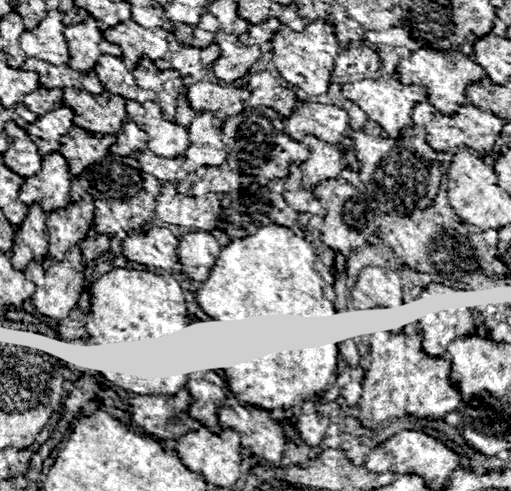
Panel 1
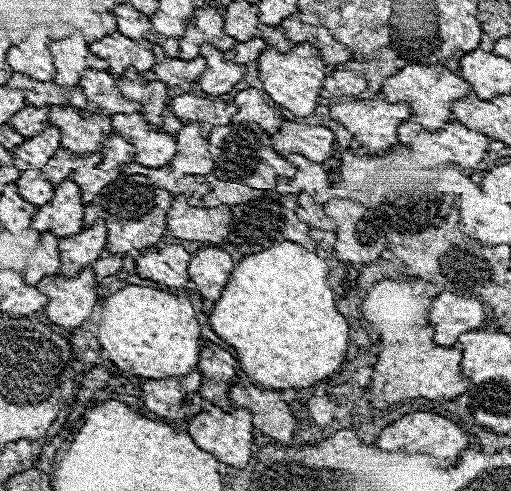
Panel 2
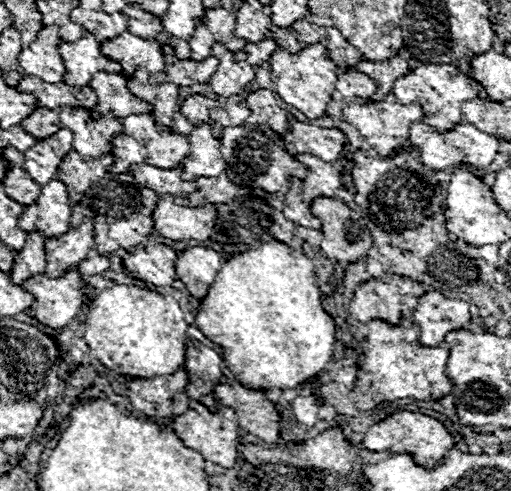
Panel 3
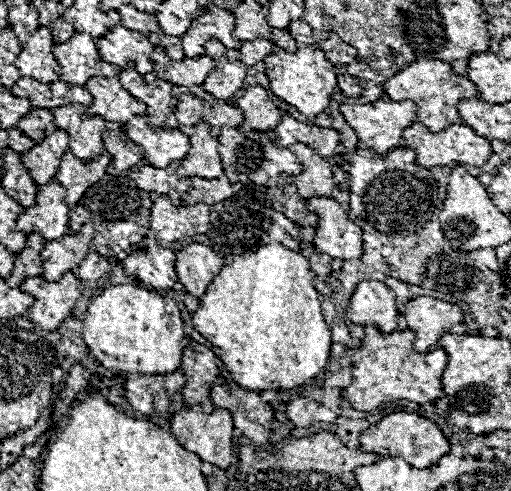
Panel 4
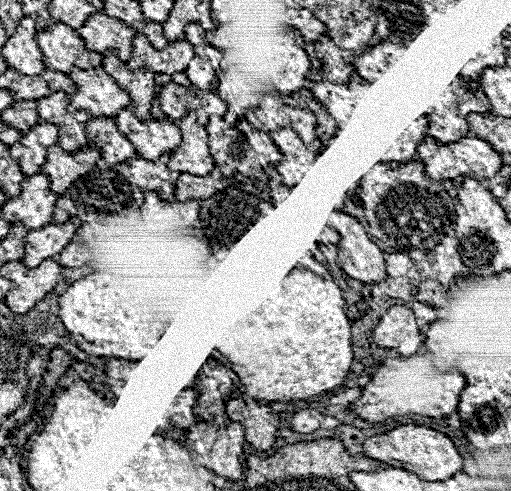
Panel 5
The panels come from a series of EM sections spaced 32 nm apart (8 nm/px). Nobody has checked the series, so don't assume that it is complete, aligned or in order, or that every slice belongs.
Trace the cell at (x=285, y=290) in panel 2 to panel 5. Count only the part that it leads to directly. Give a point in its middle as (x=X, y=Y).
(x=288, y=332)

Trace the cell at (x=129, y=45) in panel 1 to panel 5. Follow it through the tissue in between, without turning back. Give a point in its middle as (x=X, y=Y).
(x=104, y=33)

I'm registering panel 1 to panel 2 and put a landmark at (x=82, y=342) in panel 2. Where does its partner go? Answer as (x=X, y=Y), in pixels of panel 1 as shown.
(x=69, y=333)

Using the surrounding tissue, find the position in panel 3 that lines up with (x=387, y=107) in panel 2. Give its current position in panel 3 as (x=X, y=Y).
(x=400, y=108)

